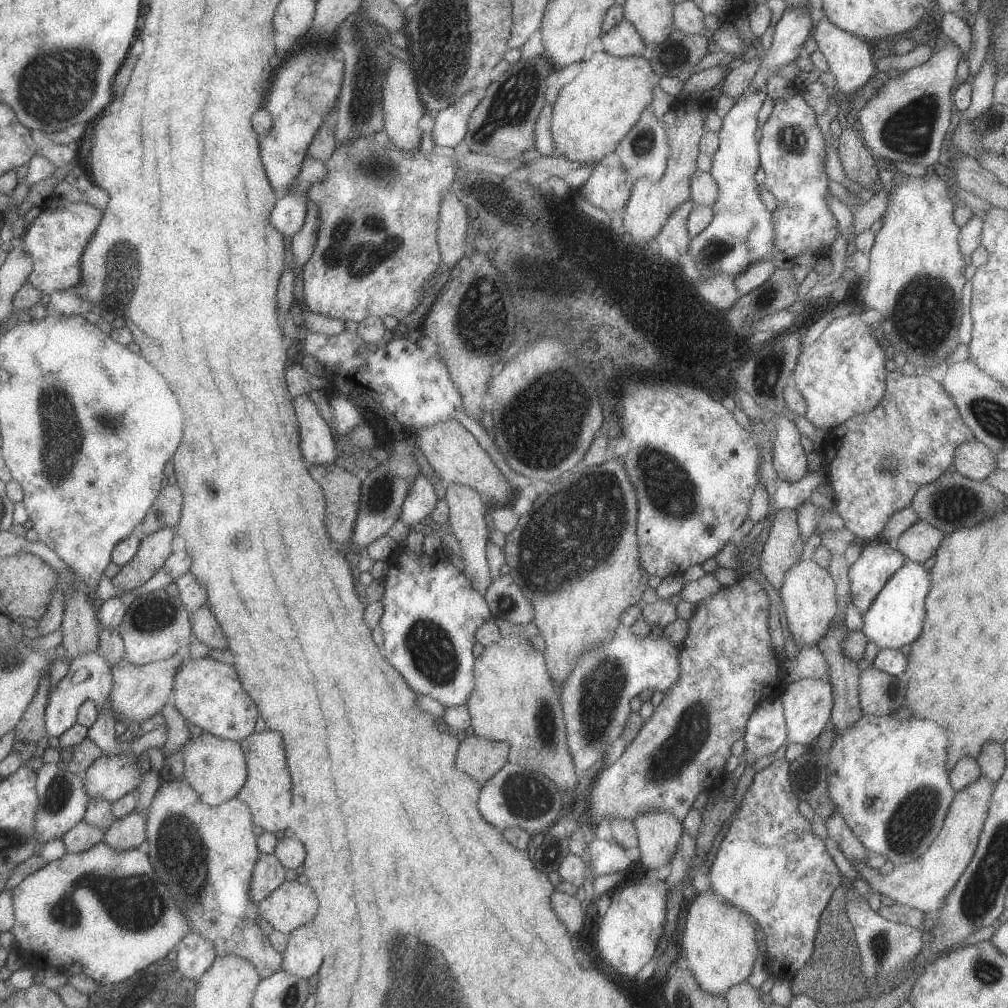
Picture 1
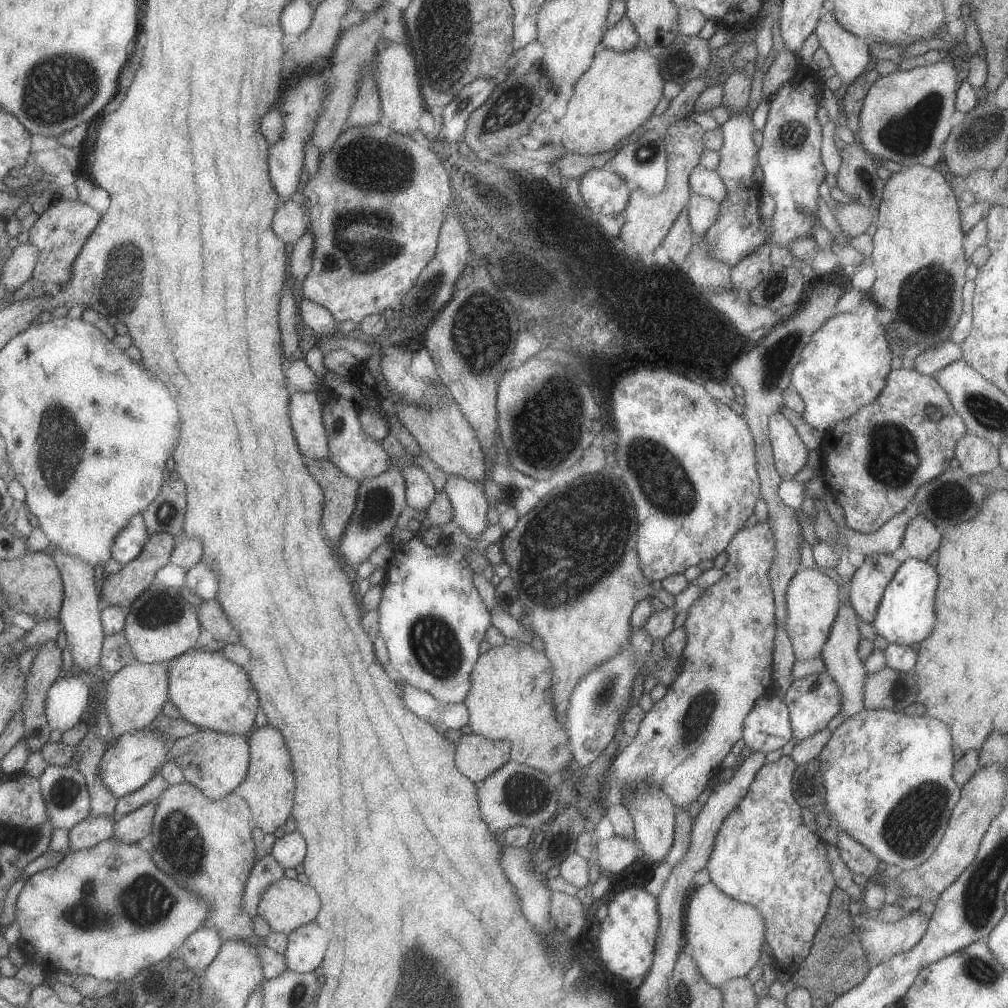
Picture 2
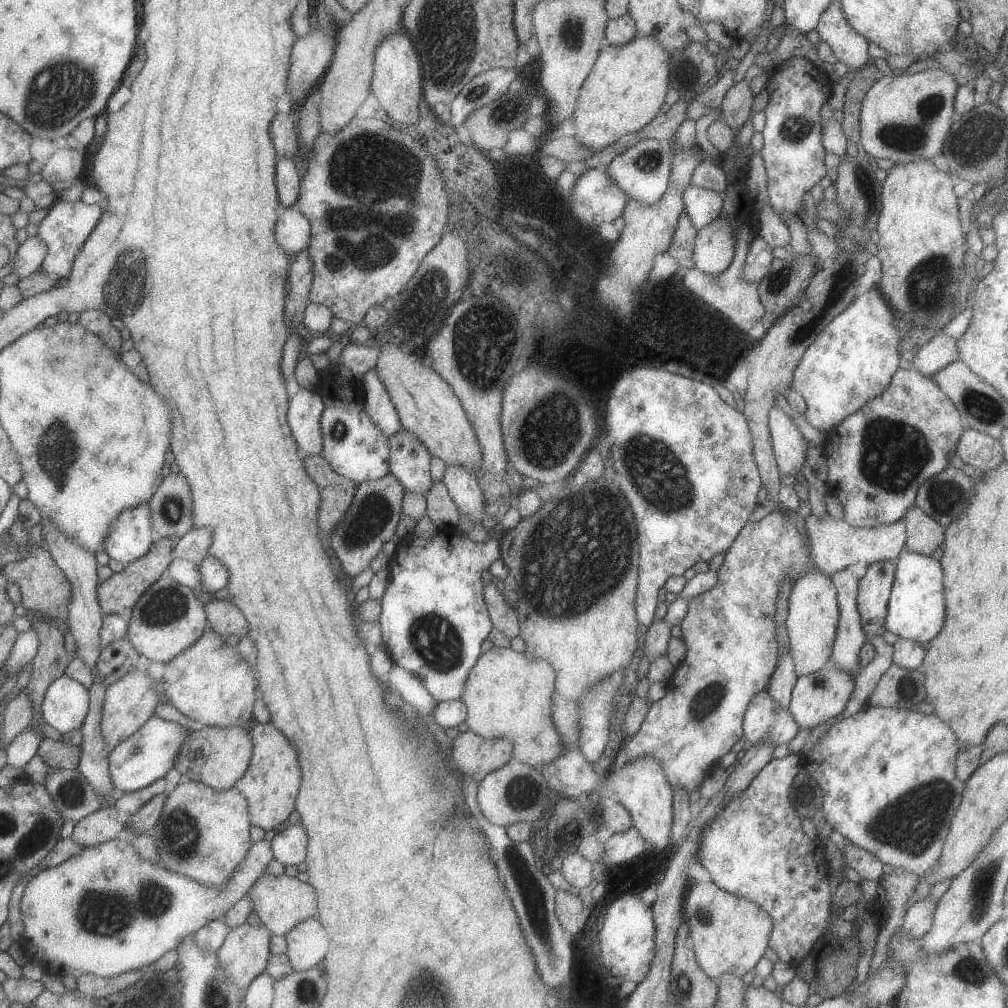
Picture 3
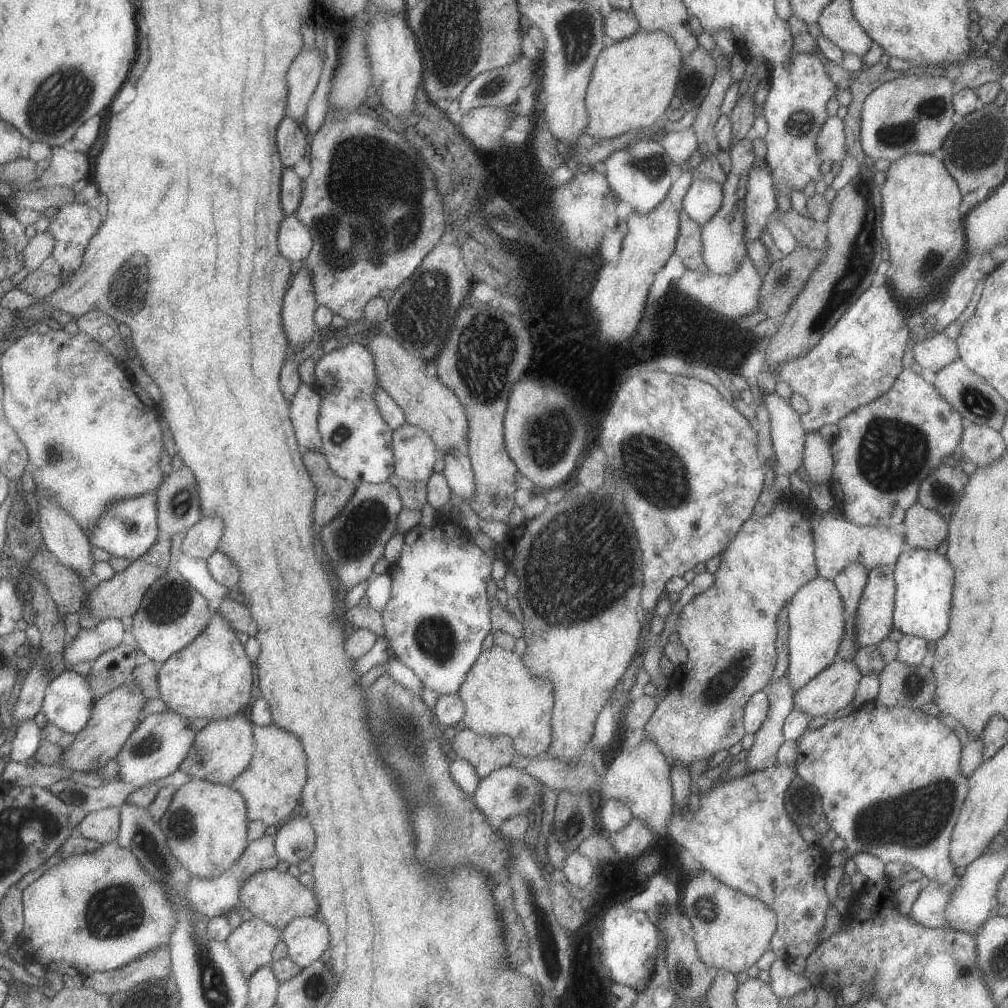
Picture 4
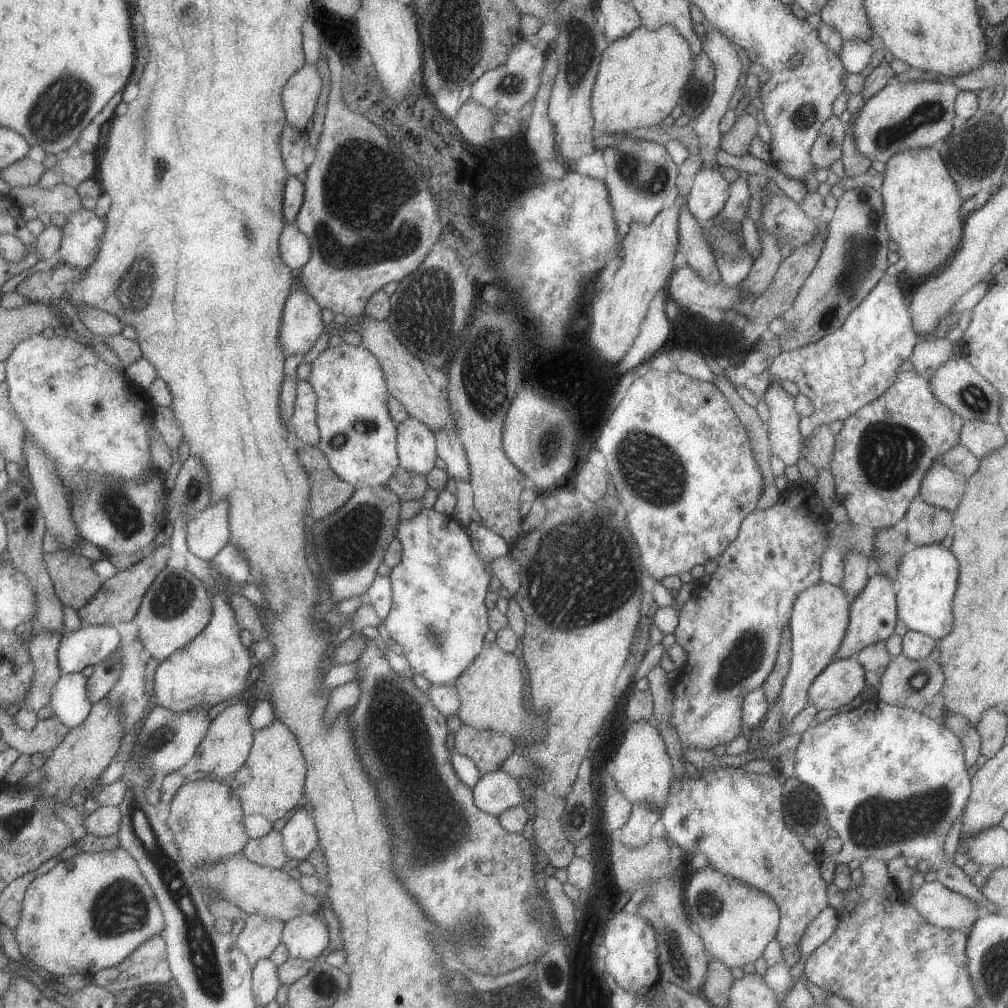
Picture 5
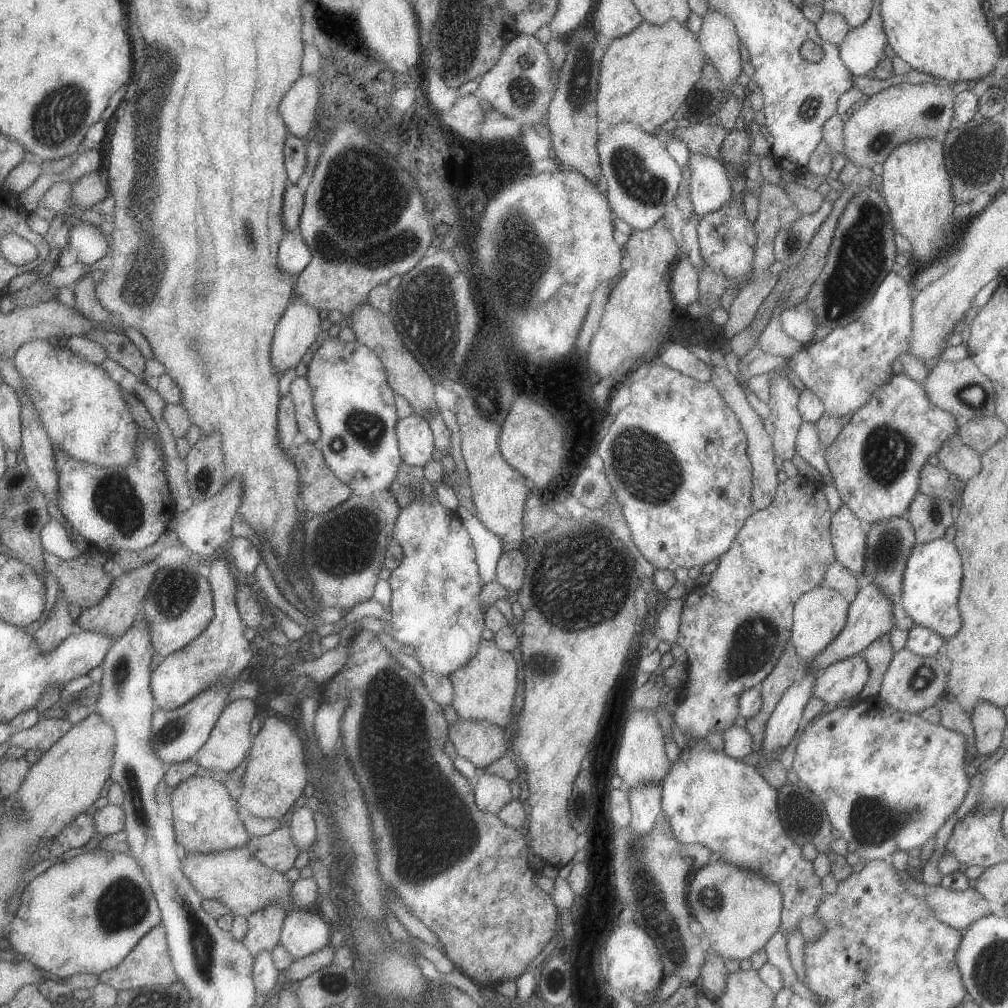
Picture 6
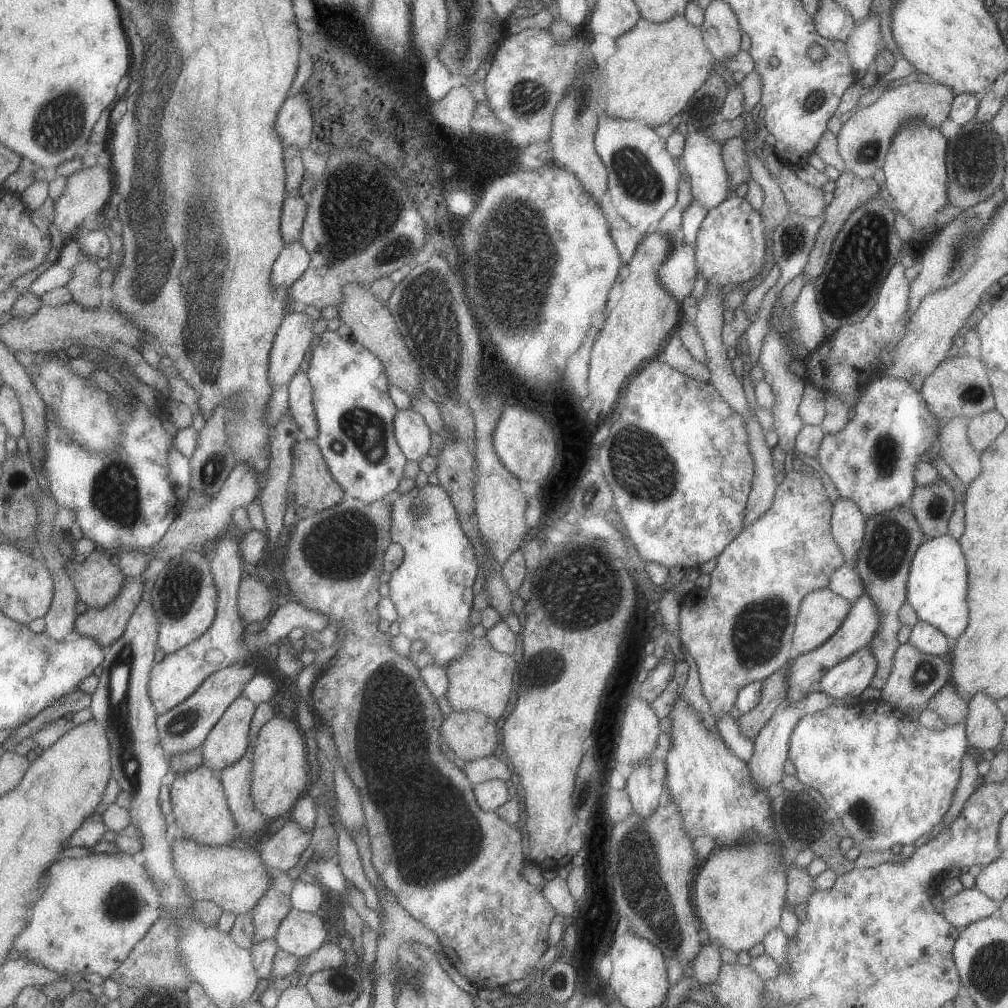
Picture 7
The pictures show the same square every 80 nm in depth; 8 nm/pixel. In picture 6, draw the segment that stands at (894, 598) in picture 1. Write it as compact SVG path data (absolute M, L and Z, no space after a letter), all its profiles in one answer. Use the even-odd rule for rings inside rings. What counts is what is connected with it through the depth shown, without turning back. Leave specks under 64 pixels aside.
M942 537L927 543L916 543L906 561L903 578L903 593L899 599L903 608L914 622L909 630L905 647L921 657L934 657L940 650L946 650L947 642L962 628L962 618L958 610L958 598L962 588L962 560L954 541Z

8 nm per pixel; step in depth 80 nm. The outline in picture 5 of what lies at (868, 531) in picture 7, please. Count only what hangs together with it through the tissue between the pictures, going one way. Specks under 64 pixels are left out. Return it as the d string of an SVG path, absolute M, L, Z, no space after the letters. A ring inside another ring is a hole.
M884 527L874 535L873 560L877 564L877 574L887 575L894 582L898 592L898 582L895 578L902 556L902 548L908 539L905 534L895 527ZM885 641L868 645L861 650L856 658L865 670L865 686L877 689L882 675L888 668L893 656L888 653Z

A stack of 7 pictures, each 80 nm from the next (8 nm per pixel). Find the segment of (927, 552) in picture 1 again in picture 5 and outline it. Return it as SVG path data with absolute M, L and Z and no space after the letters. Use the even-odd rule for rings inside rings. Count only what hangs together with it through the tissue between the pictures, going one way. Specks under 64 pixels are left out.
M920 498L908 507L906 536L915 546L938 544L953 528L953 514Z

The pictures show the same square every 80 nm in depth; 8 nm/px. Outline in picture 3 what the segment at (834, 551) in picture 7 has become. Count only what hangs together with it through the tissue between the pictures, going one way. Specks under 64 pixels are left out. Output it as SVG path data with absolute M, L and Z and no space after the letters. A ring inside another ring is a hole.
M786 509L772 511L760 521L753 523L748 522L744 525L744 528L740 530L736 540L732 543L732 546L726 551L725 559L717 570L718 584L713 586L710 590L707 590L698 596L694 596L694 598L689 600L687 613L679 624L682 630L683 641L687 644L688 649L686 658L683 660L684 664L682 664L682 670L673 681L669 682L666 695L662 699L652 703L640 730L634 736L625 740L622 746L620 760L625 759L627 764L628 761L635 761L635 758L638 757L654 757L662 765L665 775L668 777L673 788L682 787L689 792L689 795L695 788L700 788L698 786L701 786L704 778L708 776L708 774L705 775L704 772L706 772L706 770L708 770L713 764L718 764L718 759L722 758L724 754L732 751L733 746L744 736L743 718L752 698L754 698L759 692L767 690L767 686L776 670L780 658L775 623L779 590L785 581L796 582L804 575L815 571L815 564L811 557L810 546L807 545L804 536L796 527L794 514L788 512Z

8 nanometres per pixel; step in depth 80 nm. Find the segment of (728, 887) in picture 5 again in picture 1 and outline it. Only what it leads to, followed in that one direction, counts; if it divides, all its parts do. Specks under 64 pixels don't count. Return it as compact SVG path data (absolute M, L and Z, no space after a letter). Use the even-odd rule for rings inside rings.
M712 888L697 893L696 899L688 908L682 945L678 948L680 962L693 974L702 989L715 995L724 995L735 984L744 982L750 976L756 953L759 950L758 934L750 914L724 902L714 894Z

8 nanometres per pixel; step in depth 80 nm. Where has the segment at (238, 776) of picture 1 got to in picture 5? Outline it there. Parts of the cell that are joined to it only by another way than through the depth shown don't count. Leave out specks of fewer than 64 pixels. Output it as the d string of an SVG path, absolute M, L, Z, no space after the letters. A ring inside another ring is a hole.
M235 700L229 704L223 712L211 720L204 740L198 745L195 760L189 767L204 770L208 777L215 774L218 778L222 778L238 772L246 762L253 745L255 728L252 726L249 716L250 708L245 700Z

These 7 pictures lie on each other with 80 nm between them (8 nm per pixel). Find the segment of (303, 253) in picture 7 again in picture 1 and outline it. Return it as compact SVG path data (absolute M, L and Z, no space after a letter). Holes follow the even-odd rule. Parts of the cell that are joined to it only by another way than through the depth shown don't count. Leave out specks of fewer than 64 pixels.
M290 191L281 194L272 209L273 227L283 236L293 237L302 230L307 217L307 208L296 200Z

